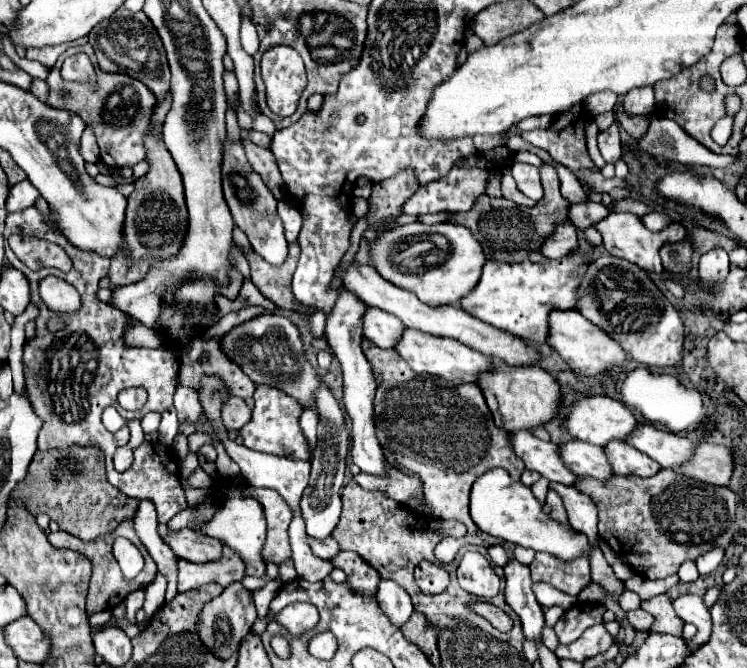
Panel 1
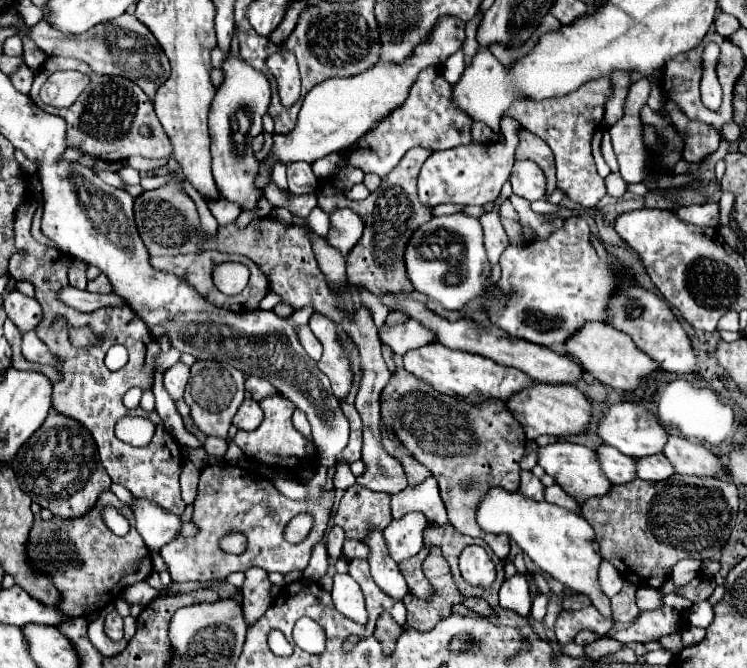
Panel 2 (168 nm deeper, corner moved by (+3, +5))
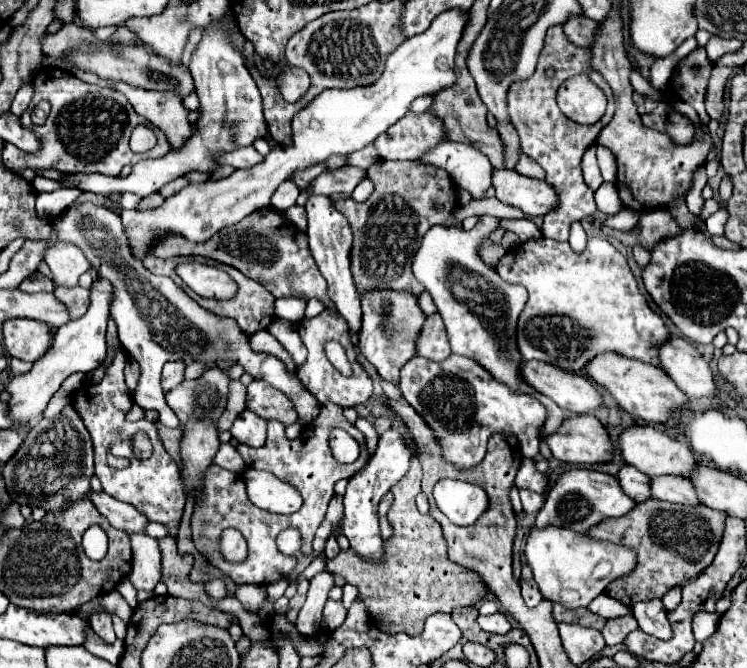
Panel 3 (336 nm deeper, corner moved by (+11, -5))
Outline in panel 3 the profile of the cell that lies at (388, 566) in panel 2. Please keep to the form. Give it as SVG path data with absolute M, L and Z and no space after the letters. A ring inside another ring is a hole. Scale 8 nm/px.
M393 429L385 431L379 437L379 445L375 455L367 461L367 465L357 471L349 479L343 503L345 503L345 517L343 517L343 535L349 539L351 549L367 563L381 565L383 563L383 539L379 535L379 519L377 519L377 503L379 499L405 475L409 469L409 461L413 457L411 447L407 445L405 437Z

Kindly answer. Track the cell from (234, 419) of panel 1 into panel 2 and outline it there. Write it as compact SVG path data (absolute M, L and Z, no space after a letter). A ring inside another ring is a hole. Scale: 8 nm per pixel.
M245 399L237 415L233 417L233 425L243 431L255 431L261 425L261 421L263 421L263 411L259 403L253 399Z

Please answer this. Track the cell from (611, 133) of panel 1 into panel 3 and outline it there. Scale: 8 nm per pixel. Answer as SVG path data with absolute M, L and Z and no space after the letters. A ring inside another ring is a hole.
M597 147L597 159L599 159L599 169L601 169L601 175L605 181L609 183L615 183L617 179L617 159L615 155L607 149L607 147Z

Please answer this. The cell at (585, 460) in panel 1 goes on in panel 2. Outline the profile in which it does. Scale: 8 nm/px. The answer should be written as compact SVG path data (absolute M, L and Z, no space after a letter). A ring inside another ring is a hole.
M605 445L605 447L599 447L597 449L597 457L599 457L599 463L601 463L601 469L605 471L605 475L609 477L611 483L615 485L625 485L633 479L637 479L637 463L633 457L629 455L623 455L621 451Z

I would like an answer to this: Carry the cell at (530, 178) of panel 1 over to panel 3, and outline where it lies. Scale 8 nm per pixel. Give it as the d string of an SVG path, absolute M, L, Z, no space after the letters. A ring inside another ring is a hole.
M493 171L493 187L499 201L521 209L527 217L545 215L557 203L557 195L553 195L553 189L545 181L529 179L517 171Z

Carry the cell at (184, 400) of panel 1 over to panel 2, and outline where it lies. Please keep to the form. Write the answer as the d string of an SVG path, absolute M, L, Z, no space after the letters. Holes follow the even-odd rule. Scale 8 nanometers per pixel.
M177 361L167 373L165 373L165 387L171 395L171 399L183 399L183 391L189 379L189 367L183 365L181 361Z

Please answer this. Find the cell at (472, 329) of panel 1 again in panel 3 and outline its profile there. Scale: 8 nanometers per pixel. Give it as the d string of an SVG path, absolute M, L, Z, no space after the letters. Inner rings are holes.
M523 361L521 379L569 413L589 413L601 405L597 387L583 375L541 361Z

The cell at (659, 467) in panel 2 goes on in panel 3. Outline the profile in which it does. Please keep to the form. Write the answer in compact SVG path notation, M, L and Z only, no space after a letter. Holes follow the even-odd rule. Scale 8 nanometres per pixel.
M679 475L651 477L649 487L651 487L651 497L655 497L655 499L665 499L665 501L679 503L679 505L699 503L689 479L683 479Z

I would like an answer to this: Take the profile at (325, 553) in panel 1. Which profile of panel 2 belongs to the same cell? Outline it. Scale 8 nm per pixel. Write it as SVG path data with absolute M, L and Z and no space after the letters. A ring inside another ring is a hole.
M333 525L327 533L327 553L329 557L339 557L341 555L341 549L343 549L343 541L345 541L345 535L343 535L343 529Z

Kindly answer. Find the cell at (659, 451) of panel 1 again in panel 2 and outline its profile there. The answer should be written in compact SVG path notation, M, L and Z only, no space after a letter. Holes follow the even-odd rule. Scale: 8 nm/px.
M671 435L663 453L667 455L675 471L681 475L715 477L715 479L729 477L727 465L721 461L721 457L711 453L705 445L691 443L685 437Z

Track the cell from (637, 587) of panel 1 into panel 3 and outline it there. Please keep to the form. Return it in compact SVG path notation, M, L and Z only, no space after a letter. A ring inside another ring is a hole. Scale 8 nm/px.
M623 615L623 617L617 617L617 619L607 619L607 623L605 623L605 627L603 627L601 633L603 633L607 645L617 645L633 629L637 629L635 617L633 615Z

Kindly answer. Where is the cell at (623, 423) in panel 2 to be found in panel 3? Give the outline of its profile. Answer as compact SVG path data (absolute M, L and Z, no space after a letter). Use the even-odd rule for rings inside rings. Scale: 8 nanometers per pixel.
M633 425L629 429L625 429L619 435L619 451L621 457L627 465L637 467L639 471L643 471L645 475L653 477L653 475L681 475L681 477L689 477L691 469L695 467L695 457L691 453L691 449L687 447L687 443L677 441L667 437L663 431L651 427L651 425Z

